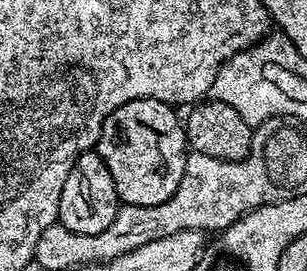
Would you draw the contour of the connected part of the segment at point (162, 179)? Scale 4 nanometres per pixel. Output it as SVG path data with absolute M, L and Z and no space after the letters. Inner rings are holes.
M152 98L129 100L129 104L121 104L105 120L99 133L97 153L105 160L105 168L109 168L109 176L113 176L113 188L117 188L117 196L124 206L152 206L161 204L177 192L177 184L181 184L181 176L185 176L185 164L189 147L187 131L184 123L177 115L176 107Z

